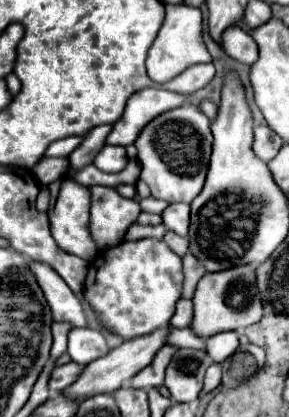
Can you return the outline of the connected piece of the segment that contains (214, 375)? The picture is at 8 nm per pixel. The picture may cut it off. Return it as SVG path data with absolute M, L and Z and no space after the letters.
M212 364L208 370L206 370L206 378L204 378L204 388L202 388L202 394L208 394L212 392L218 384L220 384L220 364Z

